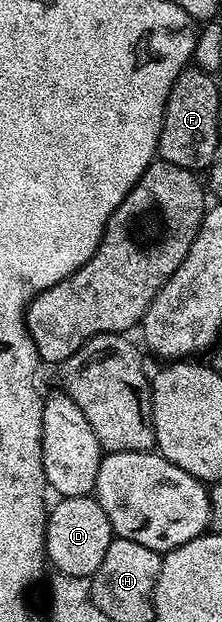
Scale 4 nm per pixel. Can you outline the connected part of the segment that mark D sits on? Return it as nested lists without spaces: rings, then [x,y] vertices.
[[[93,495],[88,496],[64,496],[57,501],[59,504],[49,509],[46,518],[46,559],[49,567],[55,573],[64,575],[76,575],[91,577],[100,566],[104,553],[108,546],[116,539],[112,526],[108,522],[108,514],[100,510],[97,500]]]

